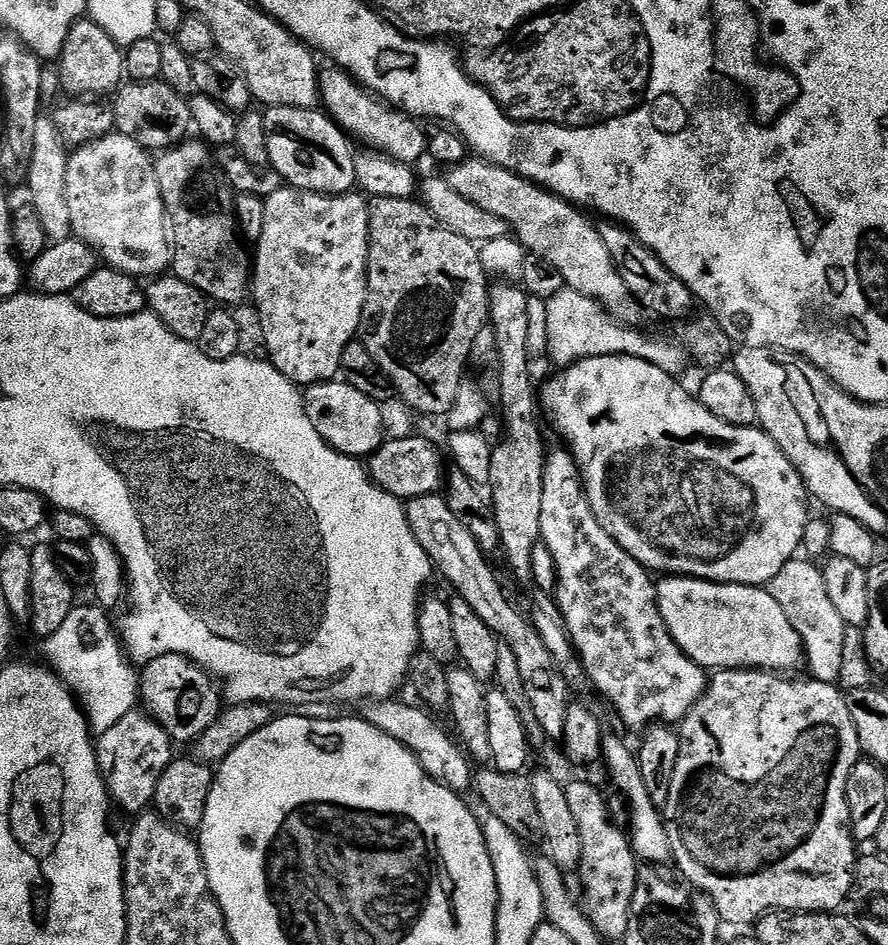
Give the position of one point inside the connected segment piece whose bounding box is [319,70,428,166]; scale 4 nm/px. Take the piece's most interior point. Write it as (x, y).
(362, 116)

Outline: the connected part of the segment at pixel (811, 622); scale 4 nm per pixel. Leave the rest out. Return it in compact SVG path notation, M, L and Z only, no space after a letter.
M796 556L788 560L782 570L775 575L774 579L768 582L766 591L778 602L778 606L781 606L782 610L785 611L786 618L789 619L791 626L797 631L798 636L802 638L806 668L810 670L809 675L813 679L824 681L827 684L837 683L844 666L844 650L846 648L848 627L842 622L838 610L834 607L834 602L831 601L826 591L825 578L821 567L818 564L817 566L812 564L808 560L800 559L801 557Z

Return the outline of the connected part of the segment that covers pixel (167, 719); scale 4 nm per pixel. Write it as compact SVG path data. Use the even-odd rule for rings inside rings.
M162 654L139 673L140 699L143 711L166 730L168 737L177 745L191 745L220 716L222 711L222 688L204 669L192 660L178 654Z

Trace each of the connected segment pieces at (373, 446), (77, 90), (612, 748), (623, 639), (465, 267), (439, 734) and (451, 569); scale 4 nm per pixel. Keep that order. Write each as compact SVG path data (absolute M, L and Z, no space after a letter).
M325 382L310 384L303 389L304 409L306 418L314 425L314 430L336 452L344 456L367 458L380 449L386 435L384 432L380 404L366 398L354 386L343 382Z
M87 18L79 20L70 30L70 34L66 34L66 46L62 46L62 54L58 57L59 64L60 84L72 98L104 98L107 92L115 93L125 79L124 54L121 45L116 44L114 38L110 38L110 34L102 30L102 26Z
M612 734L605 735L604 751L602 753L603 763L608 763L608 772L612 775L612 780L616 783L616 788L629 800L628 812L632 815L632 832L630 828L630 839L632 849L636 851L637 861L648 866L671 865L672 847L670 846L670 834L665 817L661 809L654 802L650 802L650 793L646 790L646 782L642 782L642 770L637 753L632 752Z
M559 446L547 453L544 461L544 473L542 474L542 526L540 527L540 538L546 547L550 550L550 558L556 567L556 586L554 589L554 601L560 608L564 625L568 631L568 636L572 640L572 645L576 648L576 654L580 658L580 665L584 668L584 674L587 683L592 683L606 699L612 703L614 711L620 715L620 720L628 728L647 729L654 724L666 724L669 726L679 725L680 721L692 711L692 708L698 702L698 698L702 698L705 688L708 686L709 677L706 675L705 669L695 664L687 654L681 650L674 642L674 638L668 630L666 630L666 622L662 622L662 614L656 605L656 584L650 575L649 569L643 568L637 560L630 558L630 554L626 554L626 550L622 550L622 546L618 546L618 542L614 542L614 538L610 538L610 534L606 534L606 530L602 530L602 526L598 526L598 518L594 518L594 514L590 510L590 502L588 495L584 493L584 484L580 481L580 472L577 470L576 463L572 458L572 453L567 447Z
M375 198L368 205L368 293L360 319L360 330L358 333L359 343L370 350L370 358L378 362L378 366L388 376L394 385L394 392L399 399L403 400L413 413L421 412L424 418L447 417L448 412L455 406L459 398L460 389L465 383L464 367L472 360L472 347L474 338L489 323L488 319L488 290L490 277L484 271L480 261L480 249L477 245L471 244L466 238L446 230L434 214L419 199L413 198L403 200L402 198Z
M400 698L369 700L363 705L362 718L366 722L370 722L370 726L378 726L378 730L382 730L382 734L390 734L390 738L394 738L394 742L402 742L402 746L406 746L406 750L410 750L414 754L414 758L420 763L422 770L426 770L426 774L430 774L430 778L444 784L454 793L464 794L464 791L467 788L469 791L474 784L474 768L469 757L454 739L453 733L447 727L444 729L436 721L438 719L431 711L416 704L415 706L403 704Z
M443 495L419 496L409 500L404 504L404 513L410 522L414 538L418 538L418 546L422 546L422 550L426 550L431 558L433 569L439 575L440 572L444 575L445 582L453 588L451 591L474 609L474 614L478 614L478 618L486 622L496 639L513 650L526 695L533 706L539 726L549 741L559 741L564 735L566 710L570 703L569 682L550 658L550 652L543 645L542 638L538 638L538 630L529 617L525 614L523 616L507 600L503 588L499 586L491 566L488 565L489 557L479 548L474 535L454 518Z

